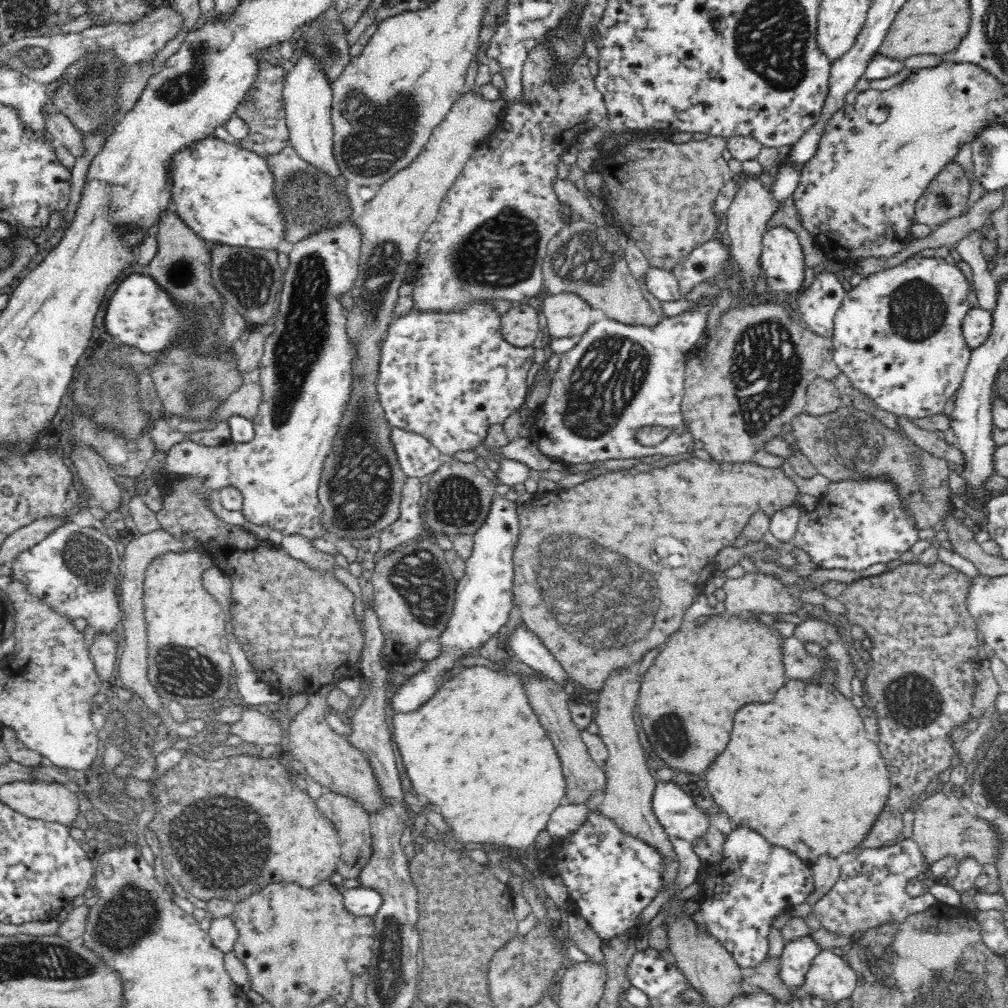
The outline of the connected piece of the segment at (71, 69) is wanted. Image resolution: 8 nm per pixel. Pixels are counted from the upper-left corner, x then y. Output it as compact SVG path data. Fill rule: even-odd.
M96 49L80 55L57 78L57 85L51 94L55 111L68 118L83 136L110 134L112 128L124 118L119 107L118 90L122 88L122 78L130 74L132 65L126 64L110 49Z

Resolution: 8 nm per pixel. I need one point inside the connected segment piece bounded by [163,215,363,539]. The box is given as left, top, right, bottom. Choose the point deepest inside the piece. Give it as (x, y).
(307, 377)

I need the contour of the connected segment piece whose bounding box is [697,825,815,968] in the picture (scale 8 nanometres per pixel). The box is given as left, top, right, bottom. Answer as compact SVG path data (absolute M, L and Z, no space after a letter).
M736 825L727 835L726 850L722 854L721 862L699 872L707 881L702 883L700 890L707 899L698 904L697 918L725 946L741 968L748 968L756 966L766 956L769 930L774 918L808 898L808 894L815 889L815 882L806 860L790 854L785 848L768 844L759 834Z

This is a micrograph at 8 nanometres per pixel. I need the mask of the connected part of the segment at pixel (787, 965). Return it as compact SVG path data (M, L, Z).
M813 931L808 935L802 935L785 941L782 955L779 957L780 975L789 990L803 986L806 972L811 962L822 952L820 944L814 940Z

